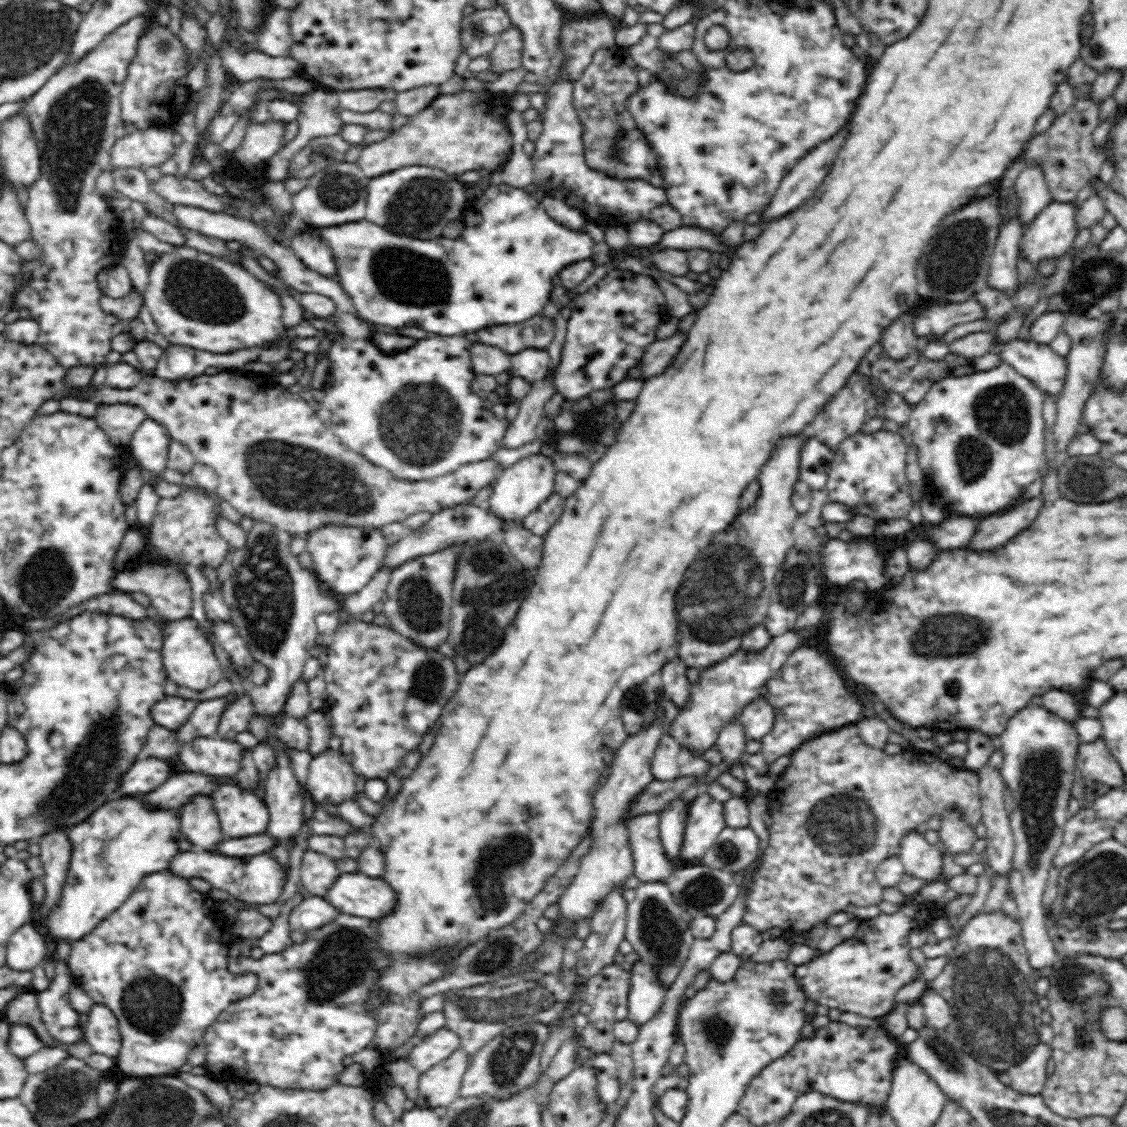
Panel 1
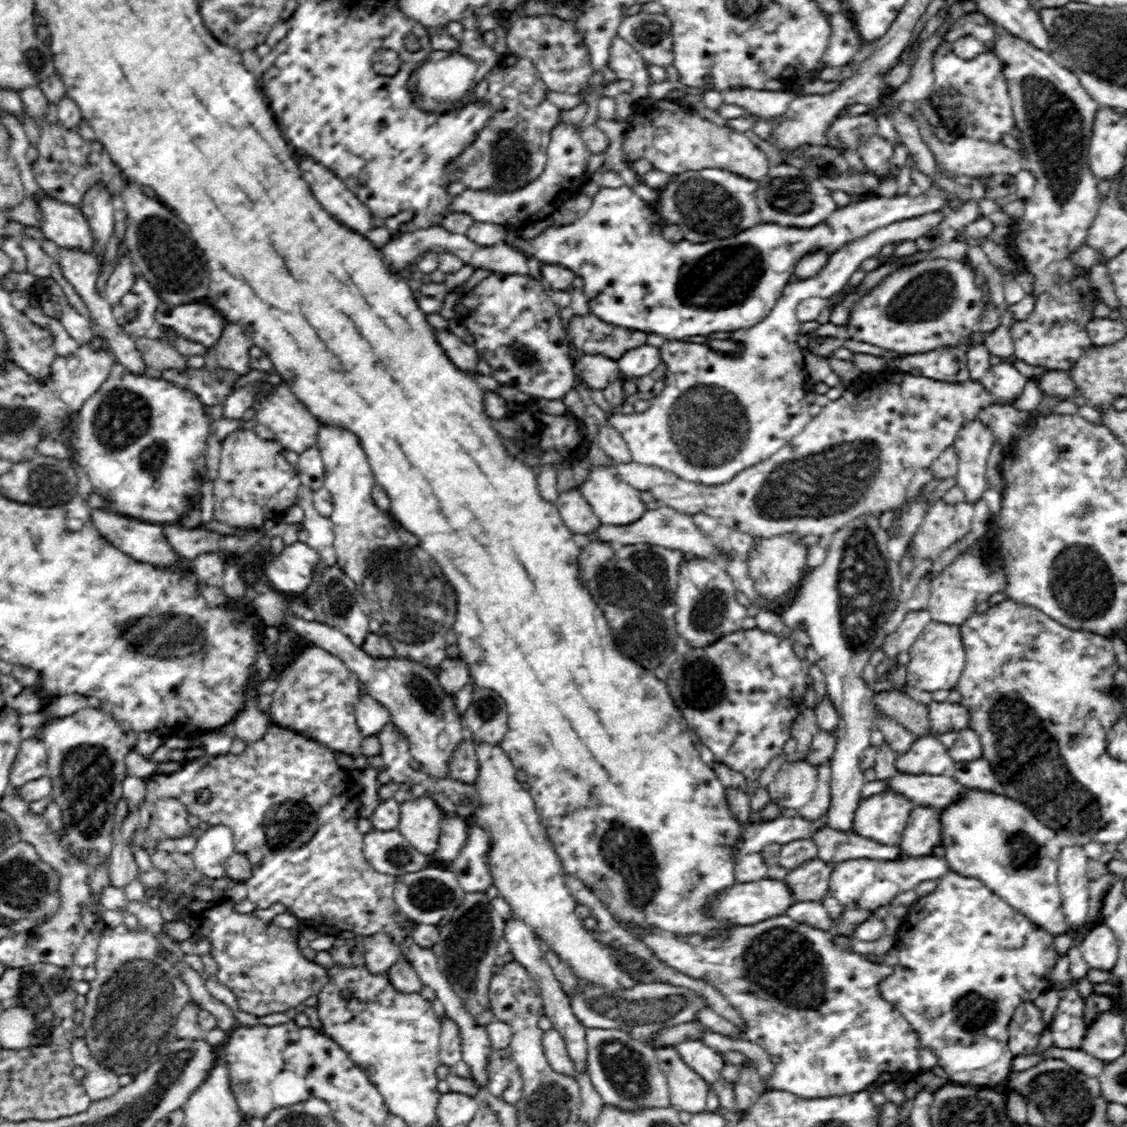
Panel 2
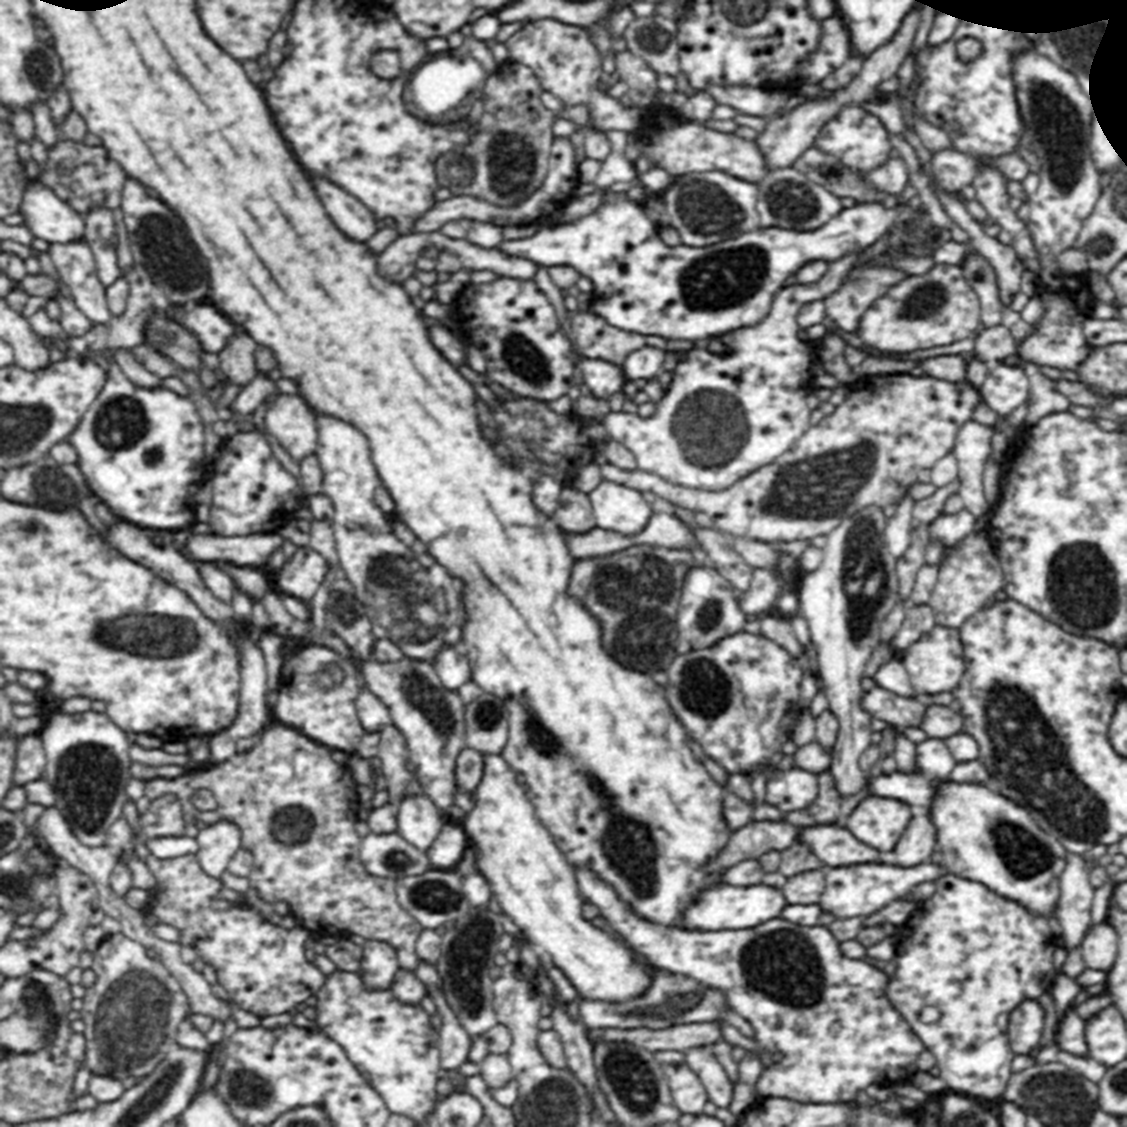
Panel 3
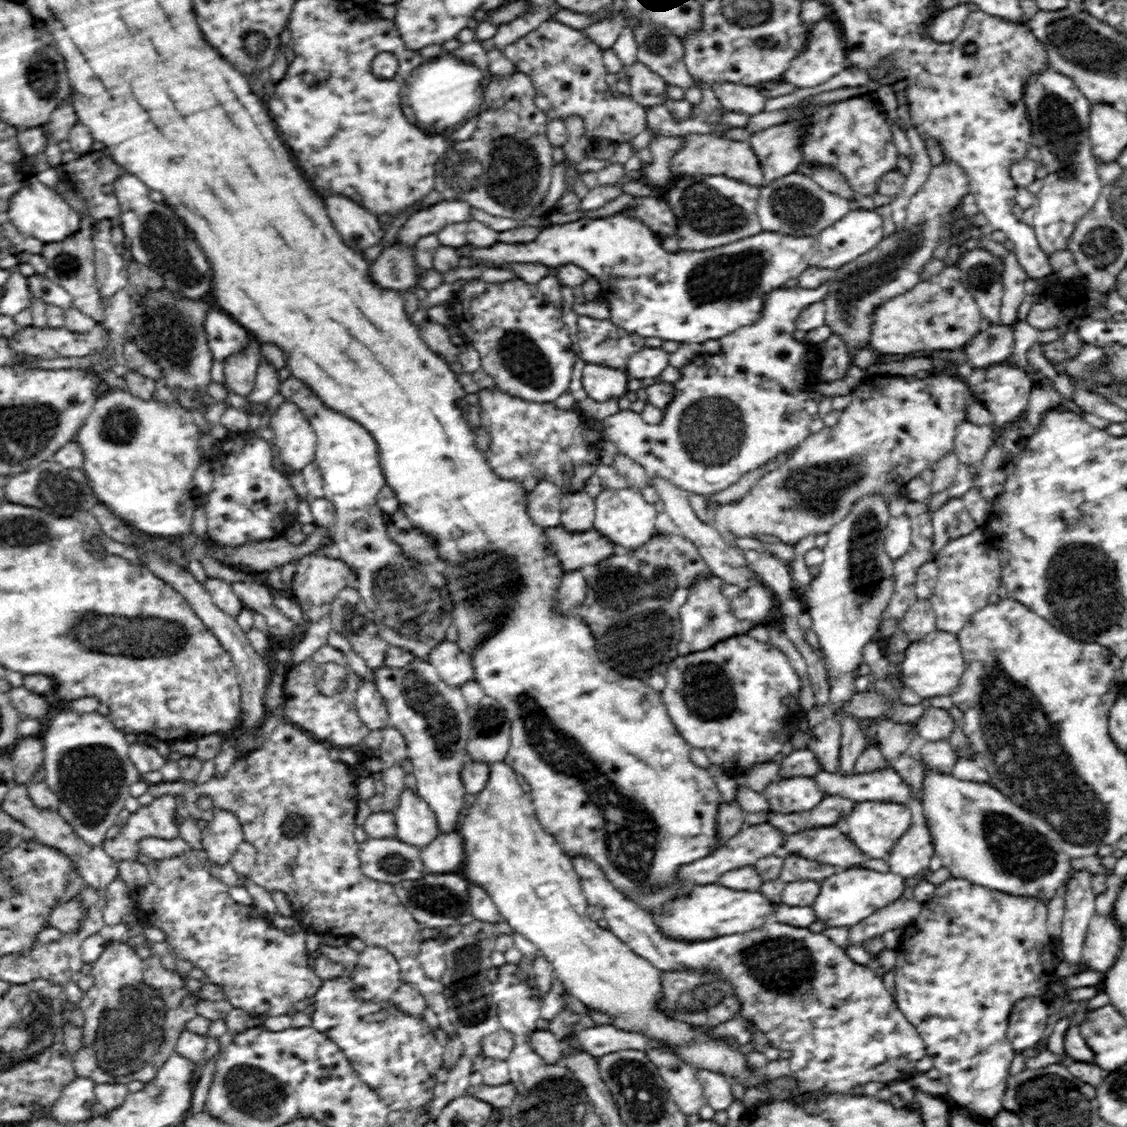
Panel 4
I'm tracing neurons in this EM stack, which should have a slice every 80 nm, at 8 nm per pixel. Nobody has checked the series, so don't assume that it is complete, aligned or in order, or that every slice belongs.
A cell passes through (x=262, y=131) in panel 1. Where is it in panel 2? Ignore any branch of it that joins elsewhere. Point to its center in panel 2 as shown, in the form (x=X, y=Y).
(x=877, y=153)

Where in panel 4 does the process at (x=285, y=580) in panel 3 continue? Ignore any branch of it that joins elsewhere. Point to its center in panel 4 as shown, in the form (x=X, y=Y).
(x=318, y=579)

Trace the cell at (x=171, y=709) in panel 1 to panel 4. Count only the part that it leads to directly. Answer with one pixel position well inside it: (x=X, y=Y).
(x=935, y=725)

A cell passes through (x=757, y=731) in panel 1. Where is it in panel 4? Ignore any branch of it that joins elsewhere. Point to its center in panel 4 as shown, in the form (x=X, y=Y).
(x=372, y=710)

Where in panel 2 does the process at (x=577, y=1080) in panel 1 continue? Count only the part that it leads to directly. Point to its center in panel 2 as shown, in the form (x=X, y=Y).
(x=548, y=1112)

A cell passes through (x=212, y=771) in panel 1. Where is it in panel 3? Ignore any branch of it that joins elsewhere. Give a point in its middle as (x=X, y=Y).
(x=934, y=759)

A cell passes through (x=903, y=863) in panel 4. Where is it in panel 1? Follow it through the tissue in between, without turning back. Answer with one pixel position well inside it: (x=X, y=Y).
(x=197, y=821)

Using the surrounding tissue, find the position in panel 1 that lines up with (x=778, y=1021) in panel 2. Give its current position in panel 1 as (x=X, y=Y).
(x=348, y=1021)

